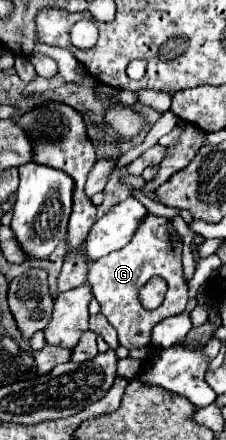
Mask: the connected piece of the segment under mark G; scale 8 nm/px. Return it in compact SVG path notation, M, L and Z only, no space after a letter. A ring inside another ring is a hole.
M148 215L148 219L144 219L144 223L138 227L128 247L106 255L104 259L92 261L88 271L88 283L100 303L100 311L118 331L120 345L130 351L148 347L154 325L170 315L182 313L188 303L188 285L182 275L182 239L166 217ZM156 275L168 283L168 291L164 303L158 309L150 311L140 307L138 293Z

